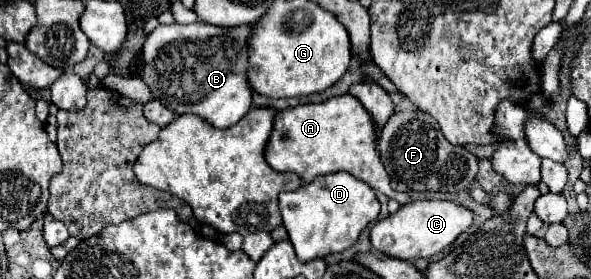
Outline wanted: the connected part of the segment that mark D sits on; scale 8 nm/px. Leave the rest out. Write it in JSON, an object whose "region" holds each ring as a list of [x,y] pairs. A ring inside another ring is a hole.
{"region":[[[346,172],[314,178],[294,192],[282,192],[278,200],[284,226],[300,262],[344,252],[358,240],[360,232],[368,224],[376,222],[380,214],[380,204],[374,190],[366,182]]]}

